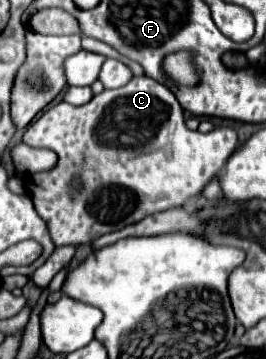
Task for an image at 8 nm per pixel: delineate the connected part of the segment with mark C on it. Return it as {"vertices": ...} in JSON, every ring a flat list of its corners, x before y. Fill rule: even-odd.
{"vertices":[[133,77,125,87,103,91,89,103,75,107,59,103,45,111,37,121,29,125,23,135,23,143,29,147,53,149,59,161,53,171,31,175,25,183,27,193,33,199,37,213,45,219,53,243,59,245,85,245,105,233,123,229,125,225,139,223,141,219,185,205,191,197,197,197,203,187,223,169,227,157,237,147,237,133,231,127,217,127,211,133,189,131,183,121,183,109,175,93,163,83,149,77],[81,175,83,191,77,199,71,199,71,179]]}

